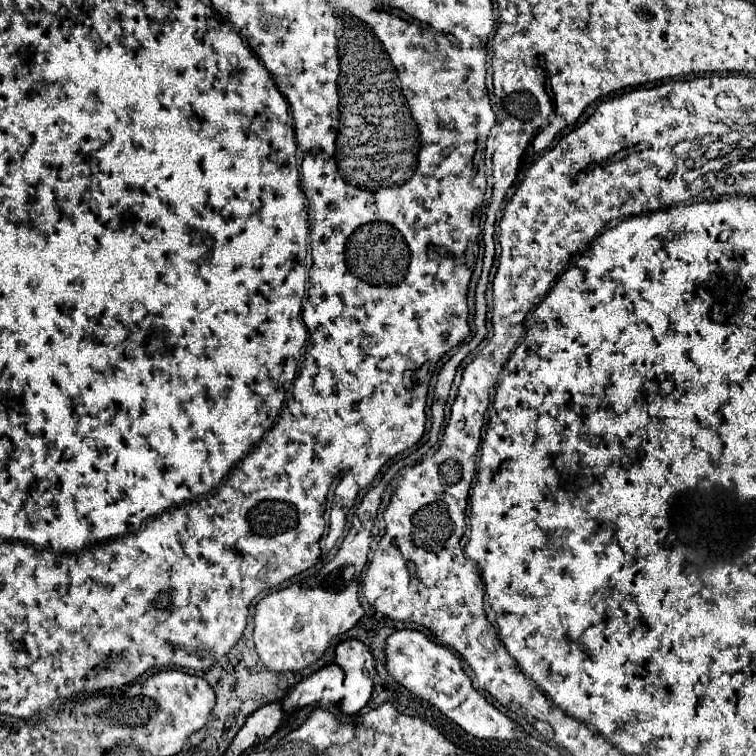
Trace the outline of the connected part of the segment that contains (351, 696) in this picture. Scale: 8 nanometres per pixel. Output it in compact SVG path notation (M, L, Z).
M343 640L335 648L335 664L345 672L345 696L339 702L339 710L351 716L371 698L375 660L359 640Z

